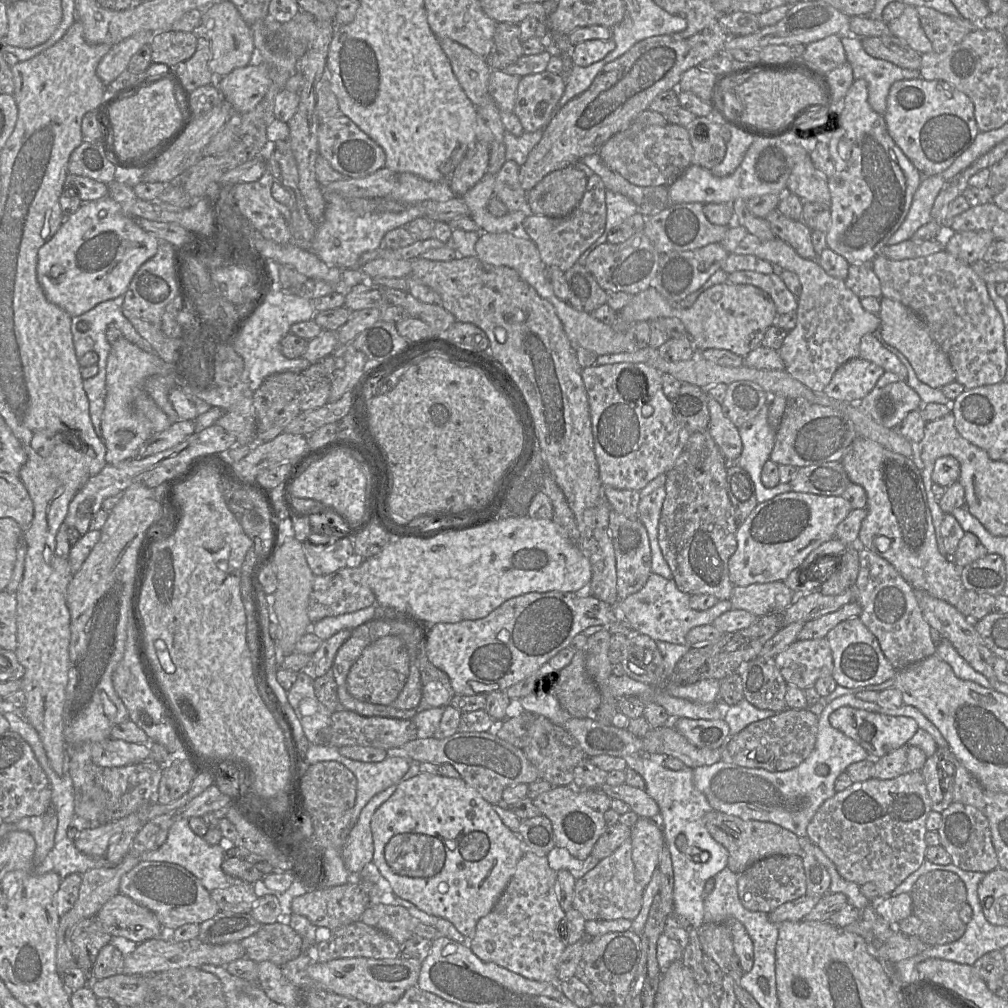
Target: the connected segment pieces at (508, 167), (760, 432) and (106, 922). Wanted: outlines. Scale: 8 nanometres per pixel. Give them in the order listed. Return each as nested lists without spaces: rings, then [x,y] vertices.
[[[506,160],[496,174],[494,195],[507,207],[508,212],[526,209],[527,192],[519,180],[520,166],[513,160]]]
[[[765,404],[755,417],[738,428],[742,452],[736,464],[749,473],[755,486],[758,503],[791,491],[789,483],[779,483],[773,488],[766,488],[761,480],[762,468],[770,459],[776,439],[776,430],[768,422],[768,411],[768,404]]]
[[[121,893],[109,899],[96,917],[110,935],[124,937],[137,944],[165,934],[153,912]]]

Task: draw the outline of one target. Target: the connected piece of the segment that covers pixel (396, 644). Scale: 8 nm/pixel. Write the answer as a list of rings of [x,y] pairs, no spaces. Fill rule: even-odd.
[[[384,636],[367,646],[352,665],[346,678],[347,691],[356,699],[379,705],[391,705],[398,697],[409,674],[410,659],[404,640]]]

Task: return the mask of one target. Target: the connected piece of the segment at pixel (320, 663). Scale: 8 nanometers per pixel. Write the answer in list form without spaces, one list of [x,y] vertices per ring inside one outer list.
[[[343,629],[324,640],[318,650],[311,655],[309,663],[301,671],[313,680],[326,674],[332,668],[339,648],[350,638],[352,630]]]

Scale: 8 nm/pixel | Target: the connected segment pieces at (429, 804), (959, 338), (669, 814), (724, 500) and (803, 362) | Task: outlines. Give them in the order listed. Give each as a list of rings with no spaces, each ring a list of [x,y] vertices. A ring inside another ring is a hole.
[[[420,772],[418,775],[400,782],[396,791],[374,812],[371,818],[371,832],[374,846],[372,862],[380,874],[389,882],[393,892],[425,913],[450,921],[468,940],[475,935],[476,924],[479,919],[487,915],[495,906],[525,850],[520,837],[502,822],[492,805],[482,798],[476,790],[467,785],[461,777],[451,778],[441,774]]]
[[[943,249],[928,256],[904,260],[891,260],[878,254],[871,261],[871,267],[880,281],[882,296],[902,303],[924,321],[934,341],[947,355],[956,374],[956,382],[965,389],[973,389],[1005,380],[1007,352],[1004,324],[988,294],[986,283],[971,265],[957,260]]]
[[[854,694],[842,695],[835,698],[829,704],[820,696],[820,700],[817,704],[823,706],[824,709],[819,715],[815,747],[811,754],[800,765],[786,771],[769,772],[765,769],[746,768],[724,761],[694,769],[685,766],[681,770],[673,771],[666,768],[661,763],[660,758],[664,758],[665,756],[631,754],[624,757],[627,767],[633,769],[643,777],[646,793],[652,797],[659,806],[660,814],[657,821],[663,829],[665,844],[671,856],[674,873],[673,915],[679,920],[682,927],[698,930],[698,928],[704,924],[704,885],[708,879],[714,878],[721,870],[723,870],[728,862],[729,853],[727,849],[713,839],[705,825],[705,815],[711,810],[733,815],[742,820],[755,820],[777,824],[798,836],[802,852],[804,844],[812,842],[806,837],[807,827],[820,806],[827,799],[835,795],[836,791],[834,785],[837,777],[852,763],[871,757],[861,745],[846,736],[840,730],[835,729],[830,724],[829,717],[832,712],[842,706],[849,706],[890,716],[910,717],[917,722],[919,729],[916,731],[915,735],[908,740],[908,745],[919,747],[925,753],[927,758],[935,754],[937,747],[949,748],[948,742],[941,735],[938,728],[914,706],[903,704],[898,708],[883,708],[876,704],[876,702],[860,700]],[[820,764],[829,767],[829,772],[826,776],[820,776],[817,774],[816,768]]]
[[[708,430],[690,435],[679,457],[666,473],[666,497],[659,520],[658,542],[677,588],[689,595],[710,594],[719,600],[729,600],[734,588],[728,562],[737,549],[738,524],[726,491],[726,475],[727,460]]]
[[[733,223],[729,226],[720,244],[729,254],[754,255],[770,262],[778,270],[789,270],[798,276],[801,293],[797,297],[798,305],[795,311],[797,323],[795,328],[787,333],[778,352],[784,362],[786,372],[813,391],[823,392],[841,365],[859,357],[861,338],[879,330],[881,323],[879,316],[864,310],[860,298],[846,287],[844,280],[828,275],[817,260],[802,258],[783,240],[775,237],[772,240],[763,241],[751,234],[745,227]]]

